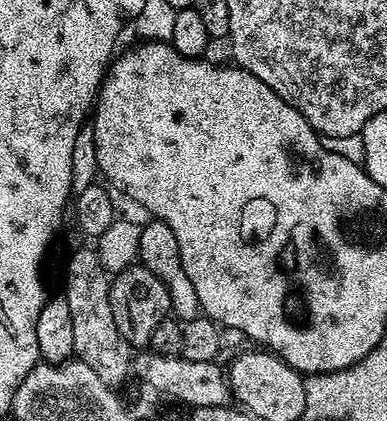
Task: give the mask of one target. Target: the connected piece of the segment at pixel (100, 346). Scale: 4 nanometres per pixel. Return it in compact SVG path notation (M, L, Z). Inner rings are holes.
M94 249L72 252L63 282L67 285L65 297L69 304L69 313L73 315L74 357L89 364L89 368L97 372L97 376L106 386L119 388L126 380L127 373L132 373L133 347L121 336L116 321L113 320L110 303L111 281L107 269L101 264Z

